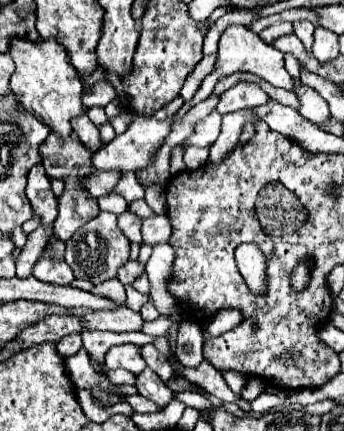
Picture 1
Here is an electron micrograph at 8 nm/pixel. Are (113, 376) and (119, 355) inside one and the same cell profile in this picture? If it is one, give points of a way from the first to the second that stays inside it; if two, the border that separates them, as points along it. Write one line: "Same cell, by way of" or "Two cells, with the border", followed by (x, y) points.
Two cells, with the border (106, 370), (123, 368), (124, 370), (128, 370), (129, 373), (135, 374), (136, 376)

